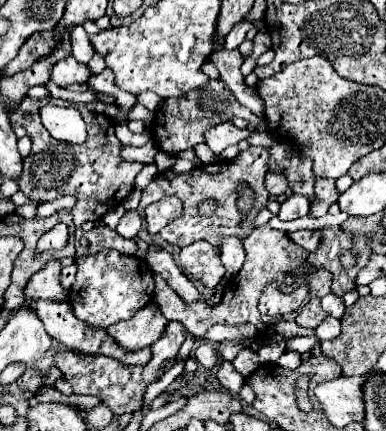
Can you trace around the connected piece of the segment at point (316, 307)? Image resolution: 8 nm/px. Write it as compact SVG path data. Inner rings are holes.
M312 297L302 309L300 309L300 313L298 313L298 317L296 317L296 323L300 325L300 327L318 327L324 319L328 317L328 313L320 307L320 299L318 297Z

